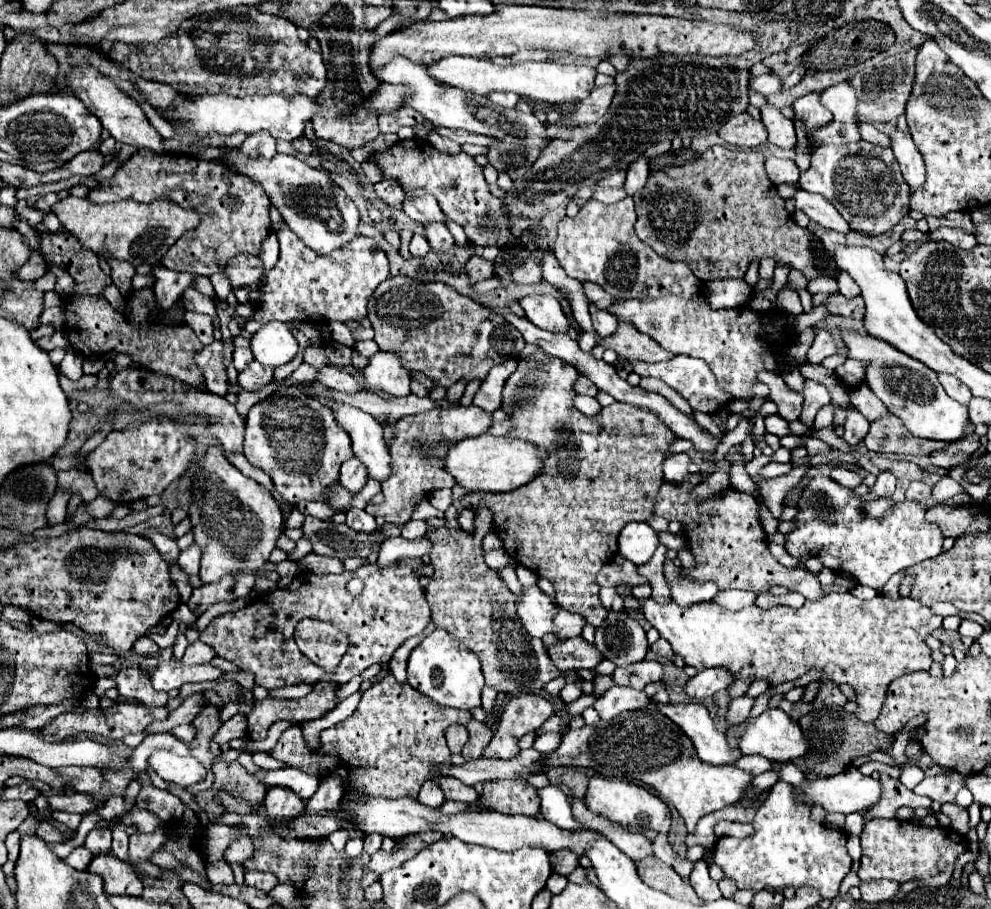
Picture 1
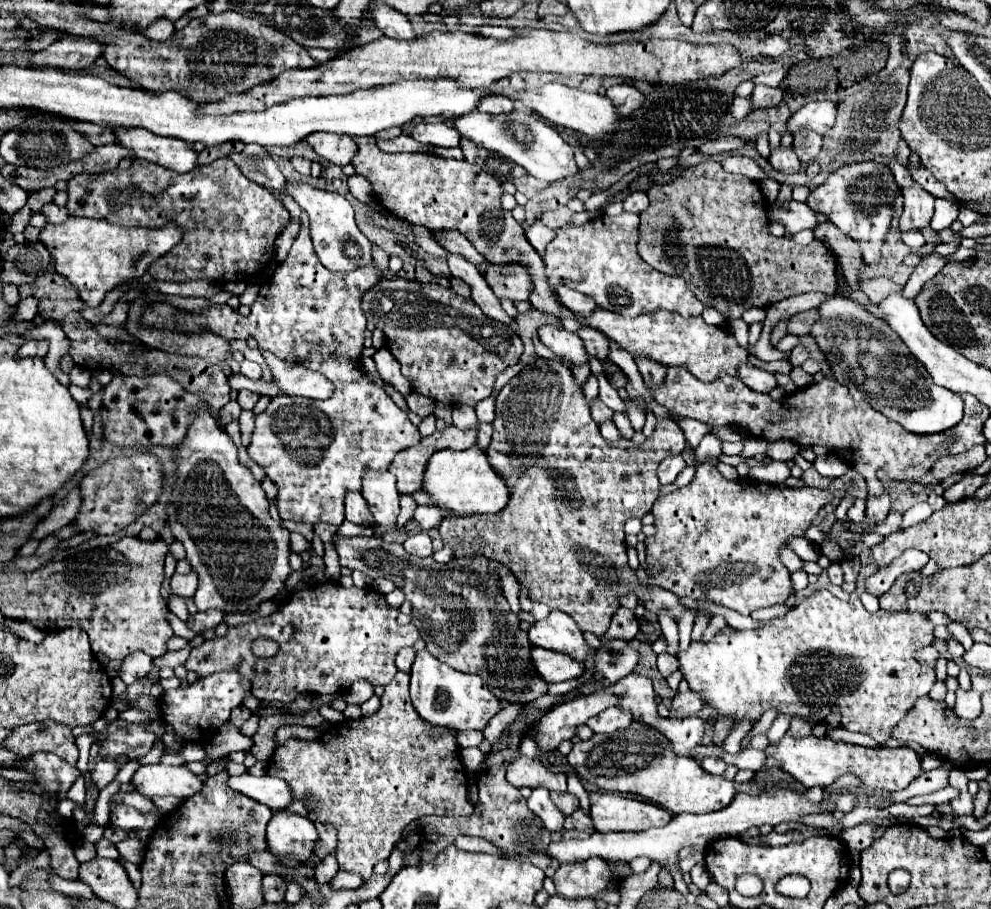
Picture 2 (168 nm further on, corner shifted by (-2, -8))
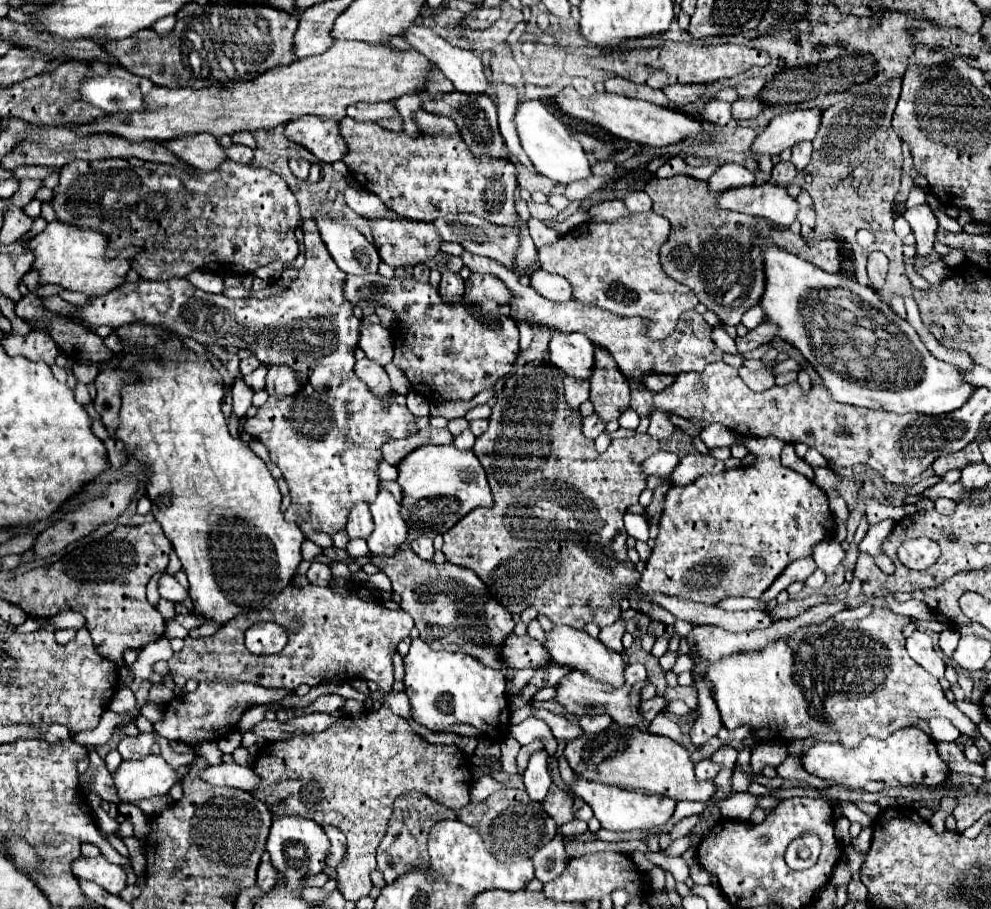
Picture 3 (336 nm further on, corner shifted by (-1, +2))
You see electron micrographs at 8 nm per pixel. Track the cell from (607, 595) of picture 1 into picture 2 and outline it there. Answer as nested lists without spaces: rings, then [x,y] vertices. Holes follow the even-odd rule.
[[[621,605],[621,607],[617,607],[615,615],[611,617],[611,627],[607,629],[605,637],[607,637],[607,639],[611,639],[611,637],[633,639],[633,637],[637,635],[637,631],[639,631],[639,623],[637,623],[633,611]]]

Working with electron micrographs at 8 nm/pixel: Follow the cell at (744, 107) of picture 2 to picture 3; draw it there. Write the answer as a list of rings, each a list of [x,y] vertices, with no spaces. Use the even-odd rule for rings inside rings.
[[[708,101],[704,103],[704,107],[700,109],[700,115],[710,121],[710,123],[716,123],[716,125],[726,125],[732,115],[730,115],[730,103],[724,103],[724,101]]]

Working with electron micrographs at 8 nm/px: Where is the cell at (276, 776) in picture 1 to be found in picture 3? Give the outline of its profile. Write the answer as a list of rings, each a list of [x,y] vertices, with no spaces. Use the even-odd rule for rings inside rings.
[[[236,763],[210,765],[200,773],[200,777],[202,777],[202,781],[206,781],[210,785],[226,785],[226,787],[244,789],[244,791],[252,791],[260,783],[260,779],[256,777],[256,773],[250,767],[242,767]]]

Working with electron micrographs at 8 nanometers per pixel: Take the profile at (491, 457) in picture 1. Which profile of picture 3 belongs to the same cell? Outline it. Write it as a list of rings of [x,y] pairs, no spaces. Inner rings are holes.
[[[426,445],[426,447],[418,447],[418,449],[414,449],[414,453],[406,455],[402,459],[402,465],[398,465],[396,469],[398,469],[396,483],[402,487],[402,495],[404,495],[404,499],[400,503],[400,513],[402,513],[402,519],[406,521],[408,529],[412,529],[412,531],[424,531],[424,533],[434,531],[434,533],[444,535],[472,509],[490,507],[494,503],[488,481],[486,481],[486,473],[484,473],[478,457],[472,451],[458,451],[454,445]]]

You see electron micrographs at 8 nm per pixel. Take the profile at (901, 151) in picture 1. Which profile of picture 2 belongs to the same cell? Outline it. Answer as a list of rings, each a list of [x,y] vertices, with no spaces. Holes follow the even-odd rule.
[[[913,183],[913,187],[903,189],[903,197],[905,197],[905,205],[899,223],[901,231],[929,227],[929,221],[933,217],[935,197],[929,191],[925,191],[919,183]]]

